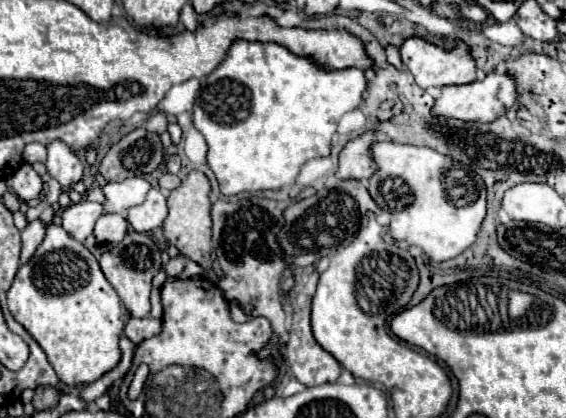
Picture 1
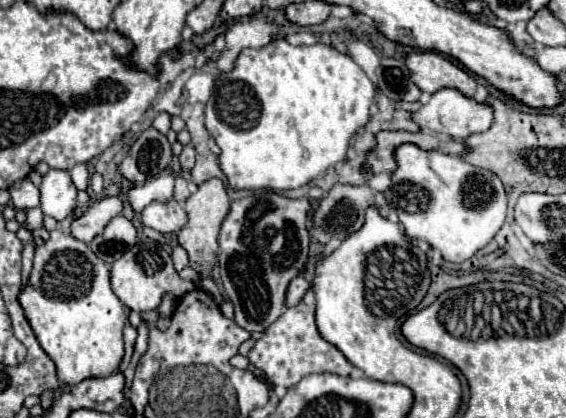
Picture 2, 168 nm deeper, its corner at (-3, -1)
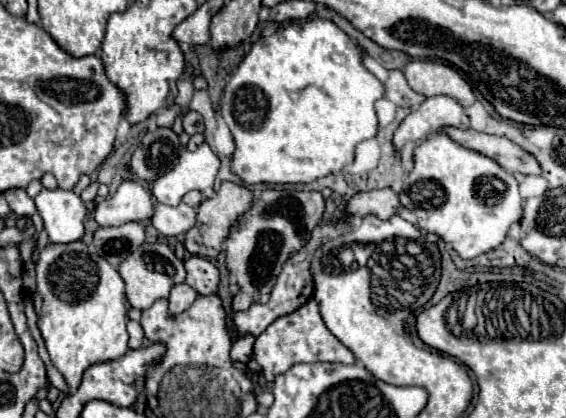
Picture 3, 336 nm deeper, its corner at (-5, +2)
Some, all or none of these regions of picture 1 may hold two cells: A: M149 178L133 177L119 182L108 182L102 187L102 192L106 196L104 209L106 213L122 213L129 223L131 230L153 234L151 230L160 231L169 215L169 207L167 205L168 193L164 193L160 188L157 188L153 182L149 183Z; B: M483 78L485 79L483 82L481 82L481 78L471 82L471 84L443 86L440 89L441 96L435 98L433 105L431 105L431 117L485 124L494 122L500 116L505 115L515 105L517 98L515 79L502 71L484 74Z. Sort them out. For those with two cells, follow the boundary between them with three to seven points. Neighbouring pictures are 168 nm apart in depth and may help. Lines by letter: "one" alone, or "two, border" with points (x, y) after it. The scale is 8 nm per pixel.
A: two, border (154, 185), (140, 203), (129, 207), (125, 213)
B: one

